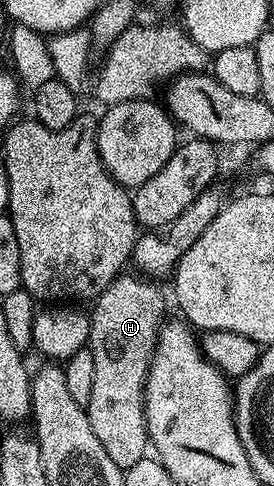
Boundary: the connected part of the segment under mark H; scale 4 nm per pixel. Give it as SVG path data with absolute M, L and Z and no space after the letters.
M121 273L91 304L87 346L94 353L94 386L86 408L90 425L110 461L121 469L138 465L149 454L148 426L144 412L144 386L156 340L165 322L164 295L153 280Z

